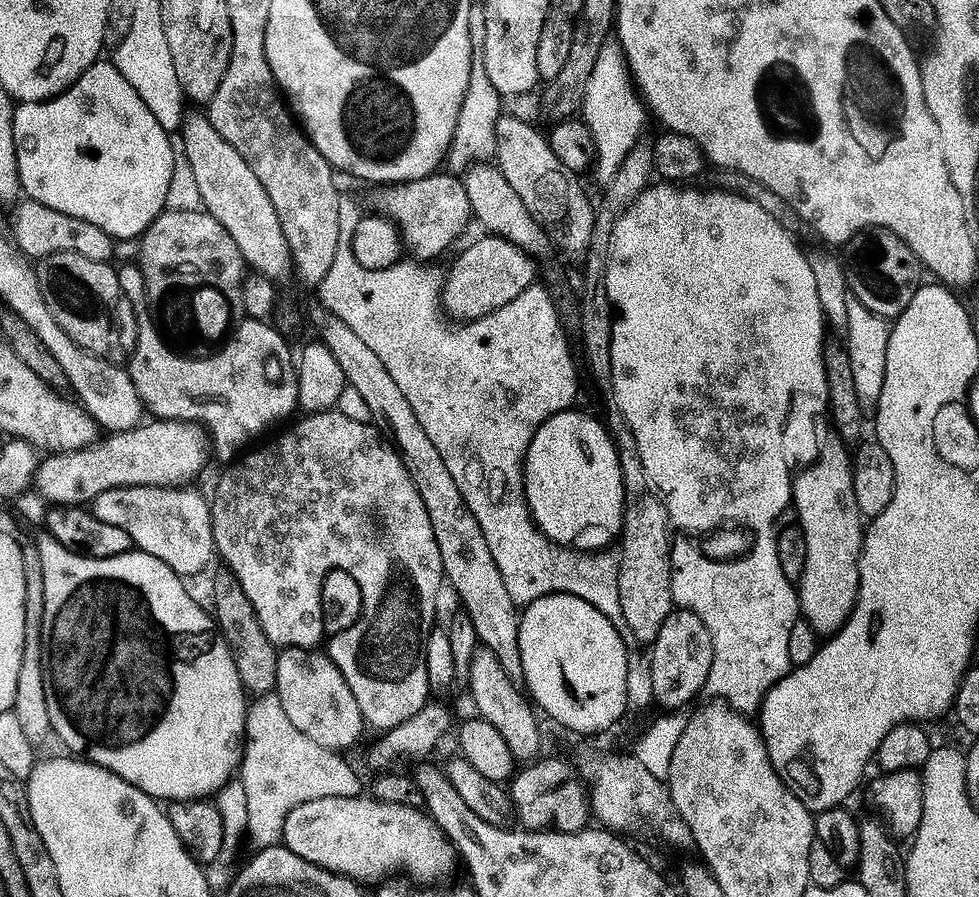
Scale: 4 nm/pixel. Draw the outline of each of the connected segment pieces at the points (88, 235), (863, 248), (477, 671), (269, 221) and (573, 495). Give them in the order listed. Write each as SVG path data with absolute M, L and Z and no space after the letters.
M24 198L16 206L16 217L12 220L10 236L25 256L43 258L55 252L73 252L86 258L94 258L94 262L113 259L113 237L108 236L106 230L94 226L94 222L74 218L74 214L62 214L62 210L54 210L37 200Z
M869 230L853 236L846 245L848 257L842 263L847 271L847 284L856 296L874 314L885 318L901 316L910 306L910 298L922 285L922 265L919 258L892 232Z
M479 647L472 656L466 683L470 688L474 706L478 710L477 715L498 730L510 747L512 756L520 762L535 759L541 753L539 750L542 744L536 720L537 713L517 683L510 679L488 648Z
M185 111L178 133L185 142L186 158L194 172L203 211L218 218L218 222L230 230L230 238L234 238L238 250L242 250L245 265L253 273L273 282L281 282L288 275L291 277L294 272L292 255L286 234L282 234L282 222L278 222L274 202L270 202L270 196L262 190L262 182L254 178L254 170L250 170L246 158L242 158L242 154L238 154L238 150L234 150L218 130L214 130L203 111Z
M565 410L543 420L524 455L524 500L540 533L553 544L571 546L581 552L599 552L617 539L624 526L624 479L616 441L607 427L592 416Z

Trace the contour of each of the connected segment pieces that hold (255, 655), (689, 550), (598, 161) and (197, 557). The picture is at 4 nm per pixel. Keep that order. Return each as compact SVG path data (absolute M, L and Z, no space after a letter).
M221 570L213 578L212 608L216 627L223 634L226 646L234 658L234 666L238 670L238 678L244 684L245 693L263 694L273 691L276 687L278 649L270 642L270 638L266 638L266 630L262 630L262 622L258 622L258 614L254 614L254 606L250 606L250 598L246 598L246 590L242 590L238 578L232 572Z
M768 530L757 536L760 537L755 538L748 551L733 560L712 560L688 538L672 541L672 603L677 609L698 614L712 635L712 665L710 674L706 674L703 695L745 714L759 713L765 694L790 671L790 630L802 616L797 589L782 572L778 560L776 536Z
M609 42L602 46L598 62L594 62L594 74L590 74L582 105L582 121L592 136L595 148L594 171L600 182L607 182L618 174L618 166L626 162L626 154L635 144L641 143L640 131L644 128L646 109L640 99L628 71L619 43Z
M134 485L132 487L114 488L94 497L90 501L90 510L98 518L102 518L102 522L110 522L110 526L119 526L120 529L126 530L126 534L130 534L133 545L139 551L166 562L166 566L170 566L170 570L174 570L177 576L181 578L198 575L211 562L212 556L214 560L212 509L209 501L205 497L203 500L192 489L192 486L156 487L154 485Z

